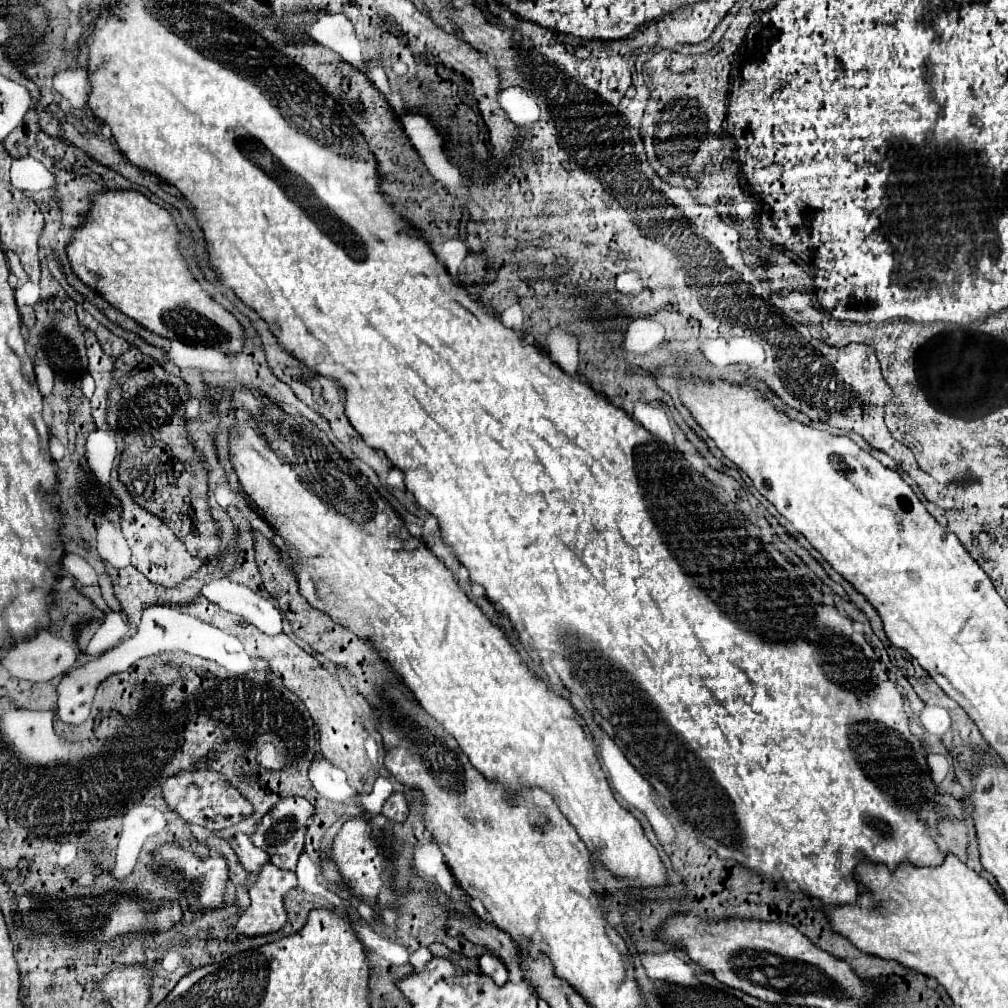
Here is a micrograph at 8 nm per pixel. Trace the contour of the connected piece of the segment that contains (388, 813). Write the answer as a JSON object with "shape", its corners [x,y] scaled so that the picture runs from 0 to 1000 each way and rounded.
{"shape":[[[389,787],[377,805],[387,814],[401,814],[405,811],[405,799],[399,787]]]}

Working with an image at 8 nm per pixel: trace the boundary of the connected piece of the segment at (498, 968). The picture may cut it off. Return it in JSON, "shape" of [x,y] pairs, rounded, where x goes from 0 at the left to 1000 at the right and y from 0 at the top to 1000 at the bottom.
{"shape":[[[480,945],[476,949],[476,963],[490,971],[492,977],[500,977],[504,973],[504,961],[502,957],[488,945]]]}

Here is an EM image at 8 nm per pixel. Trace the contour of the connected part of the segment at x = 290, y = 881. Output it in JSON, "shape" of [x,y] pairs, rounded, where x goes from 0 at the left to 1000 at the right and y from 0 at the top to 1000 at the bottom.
{"shape":[[[266,856],[254,878],[248,882],[250,898],[238,910],[234,924],[244,930],[276,924],[285,914],[282,887],[286,882],[292,882],[294,876],[294,866],[280,864]]]}

